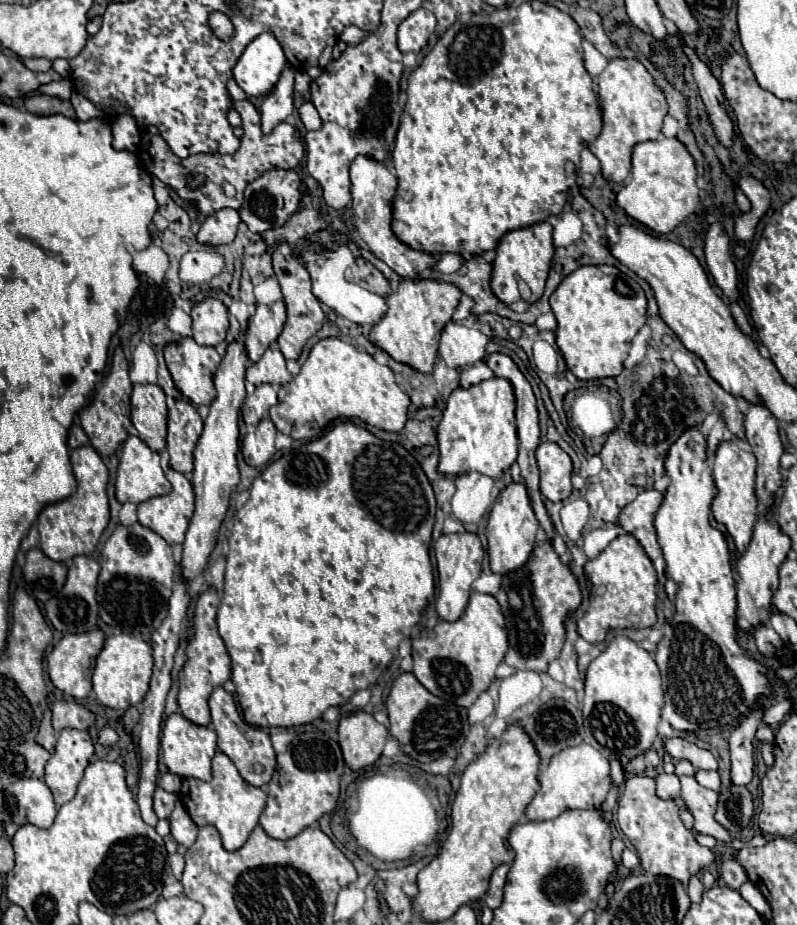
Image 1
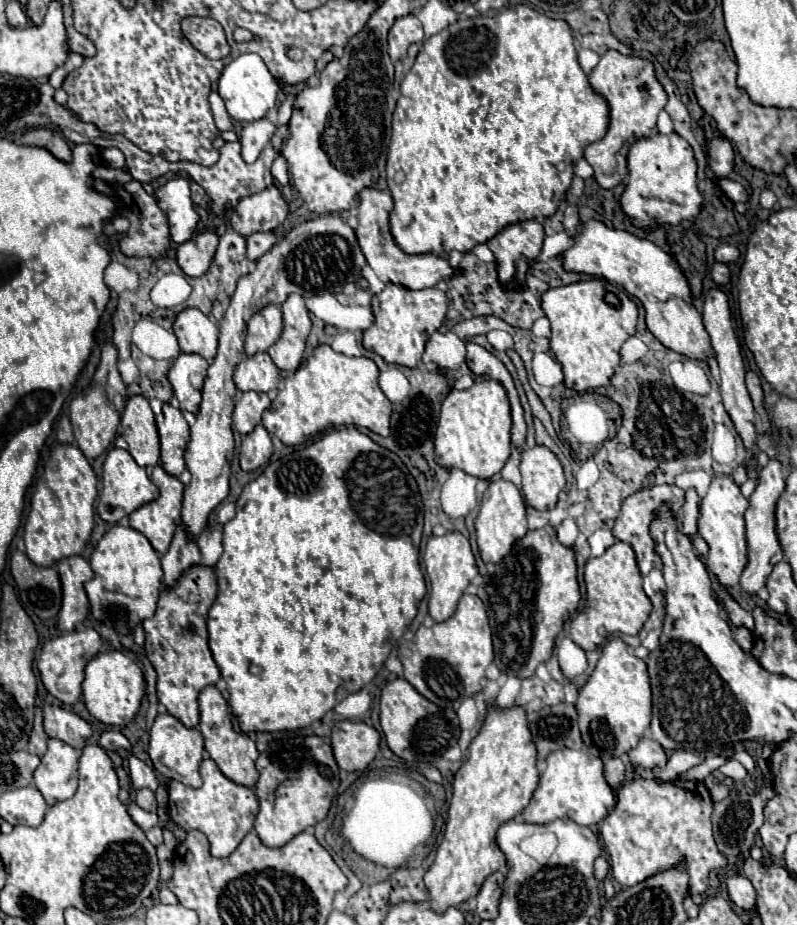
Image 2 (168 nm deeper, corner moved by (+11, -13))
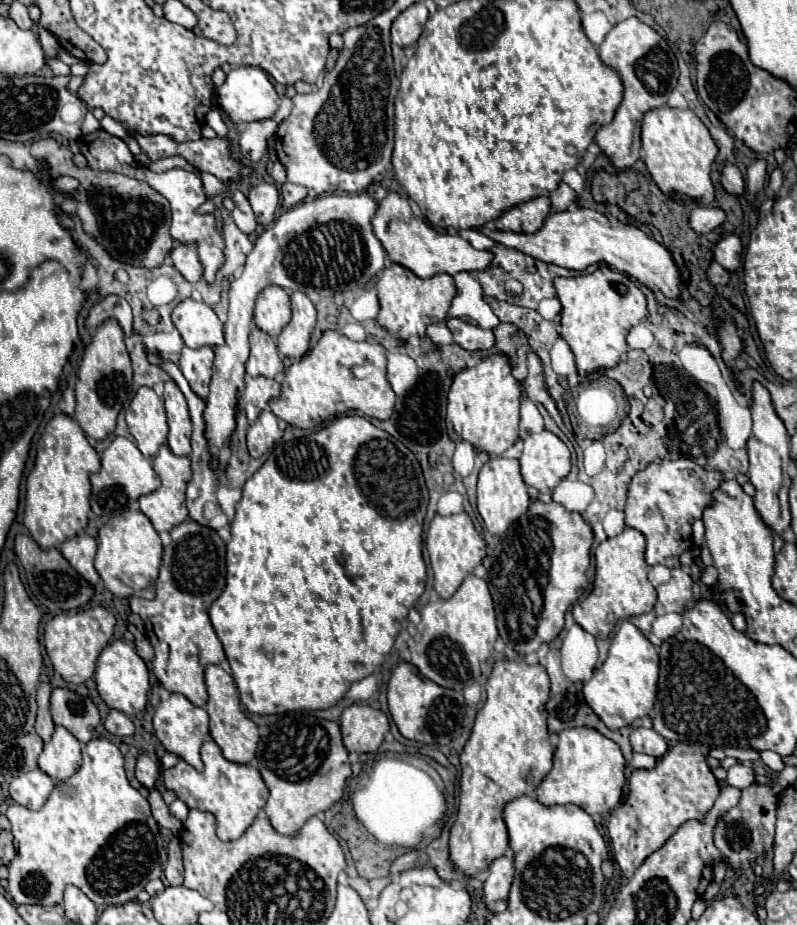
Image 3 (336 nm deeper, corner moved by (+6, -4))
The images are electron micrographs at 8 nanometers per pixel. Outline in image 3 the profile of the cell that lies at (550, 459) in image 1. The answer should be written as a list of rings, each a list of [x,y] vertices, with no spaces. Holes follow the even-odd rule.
[[[543,430],[541,434],[529,434],[525,438],[525,448],[521,456],[521,476],[527,486],[537,488],[541,494],[551,494],[555,486],[569,474],[571,460],[569,460],[569,448],[551,432]]]

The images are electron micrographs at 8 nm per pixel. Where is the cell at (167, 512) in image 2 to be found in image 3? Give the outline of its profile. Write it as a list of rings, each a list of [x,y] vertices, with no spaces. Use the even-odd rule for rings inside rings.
[[[163,444],[159,454],[153,458],[153,470],[161,476],[161,486],[139,498],[139,506],[141,512],[151,520],[151,524],[155,526],[157,532],[171,532],[173,526],[181,524],[183,520],[187,520],[187,508],[185,508],[185,490],[187,490],[187,482],[191,478],[191,462],[185,456],[175,456],[171,454],[169,446]]]

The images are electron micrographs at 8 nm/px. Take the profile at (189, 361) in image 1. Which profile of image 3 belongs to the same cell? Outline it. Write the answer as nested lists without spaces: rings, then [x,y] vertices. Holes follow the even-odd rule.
[[[209,346],[203,348],[183,348],[179,358],[179,368],[183,376],[187,378],[191,390],[205,400],[209,394],[209,382],[211,382],[211,366],[213,366],[213,350]]]

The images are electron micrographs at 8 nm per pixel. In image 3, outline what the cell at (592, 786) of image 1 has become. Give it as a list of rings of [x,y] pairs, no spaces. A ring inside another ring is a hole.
[[[569,728],[559,732],[559,742],[553,754],[553,768],[535,790],[537,802],[545,806],[575,804],[589,816],[611,812],[619,802],[625,786],[625,758],[619,746],[589,728]]]

